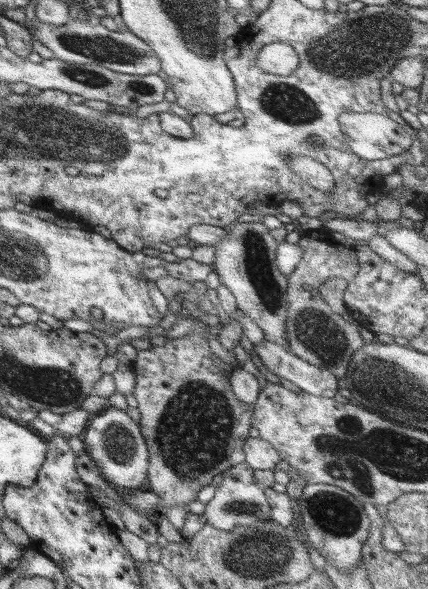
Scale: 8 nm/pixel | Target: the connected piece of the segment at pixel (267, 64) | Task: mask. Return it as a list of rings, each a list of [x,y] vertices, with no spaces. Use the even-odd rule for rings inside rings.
[[[273,41],[273,43],[263,45],[257,51],[255,67],[257,67],[257,71],[261,71],[265,75],[287,77],[287,75],[293,75],[293,71],[297,71],[299,59],[289,45],[281,43],[281,41]]]

